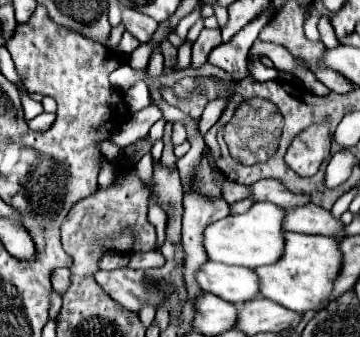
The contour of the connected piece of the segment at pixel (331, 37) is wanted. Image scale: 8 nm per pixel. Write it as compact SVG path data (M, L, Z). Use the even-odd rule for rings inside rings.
M321 16L317 28L319 28L319 34L321 34L321 42L323 42L327 48L333 48L333 46L339 44L337 38L335 38L335 30L333 30L333 24L331 24L329 18Z

